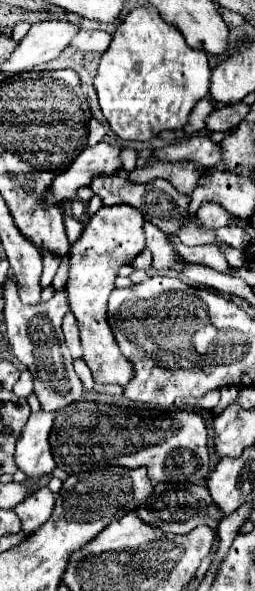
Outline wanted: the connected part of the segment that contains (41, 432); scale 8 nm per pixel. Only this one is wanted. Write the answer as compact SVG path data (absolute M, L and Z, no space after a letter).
M36 411L30 415L28 423L20 439L16 441L16 465L22 469L30 479L38 479L42 475L50 475L56 467L52 449L48 443L56 413Z

